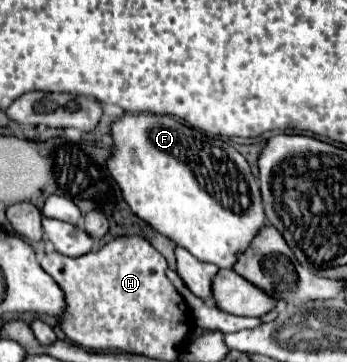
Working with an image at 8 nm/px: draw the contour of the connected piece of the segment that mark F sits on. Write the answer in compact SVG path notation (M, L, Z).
M123 115L117 123L113 123L111 135L117 149L109 159L109 171L121 187L123 197L127 197L133 213L173 243L185 247L199 261L213 263L221 269L231 269L265 225L259 183L255 181L247 159L219 137L187 127L175 117L165 115Z

